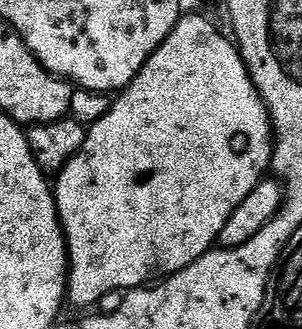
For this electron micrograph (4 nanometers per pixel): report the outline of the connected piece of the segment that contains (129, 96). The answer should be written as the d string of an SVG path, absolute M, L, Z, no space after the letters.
M181 16L174 31L170 31L166 40L156 48L140 74L111 102L108 113L102 115L98 123L91 125L82 147L55 178L56 211L60 226L64 229L64 239L68 242L67 300L73 301L80 309L87 305L95 306L108 293L147 286L153 279L177 273L197 261L202 254L209 252L219 242L222 227L226 227L226 219L234 215L234 207L238 207L238 203L242 203L242 199L246 199L246 195L250 195L250 191L254 191L256 184L269 172L273 140L272 119L268 116L268 109L264 106L260 92L250 79L239 48L231 40L223 38L208 17Z

